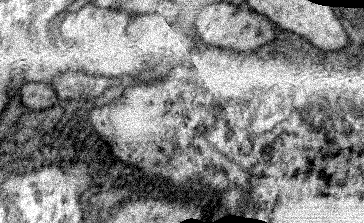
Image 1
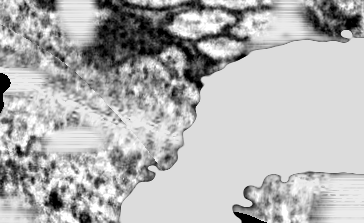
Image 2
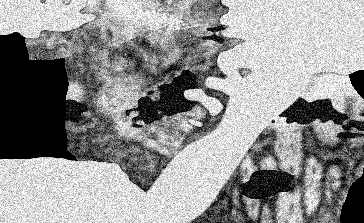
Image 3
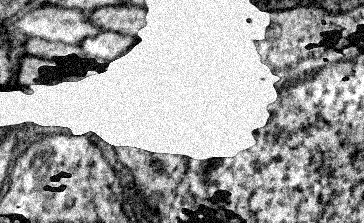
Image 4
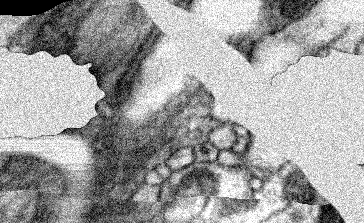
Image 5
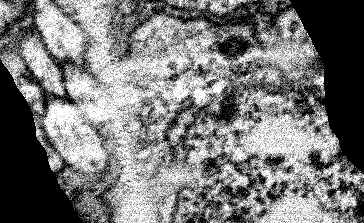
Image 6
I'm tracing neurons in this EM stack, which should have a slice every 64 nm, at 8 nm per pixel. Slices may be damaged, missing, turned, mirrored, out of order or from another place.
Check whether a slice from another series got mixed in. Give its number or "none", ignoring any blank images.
5

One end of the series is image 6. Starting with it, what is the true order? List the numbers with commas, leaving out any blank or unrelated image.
6, 4, 2, 3, 1

